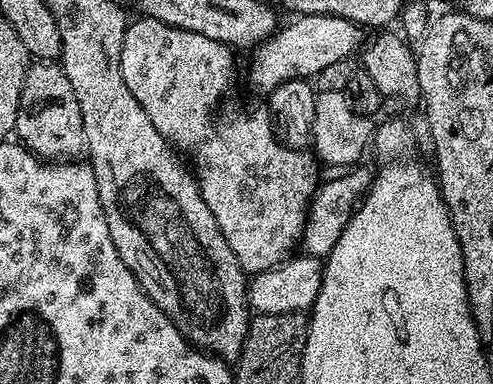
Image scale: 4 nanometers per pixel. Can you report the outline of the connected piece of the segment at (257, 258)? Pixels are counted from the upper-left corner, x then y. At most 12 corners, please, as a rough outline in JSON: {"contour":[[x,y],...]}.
{"contour":[[143,16],[122,80],[192,157],[245,275],[301,245],[322,181],[271,117],[220,111],[233,47]]}

